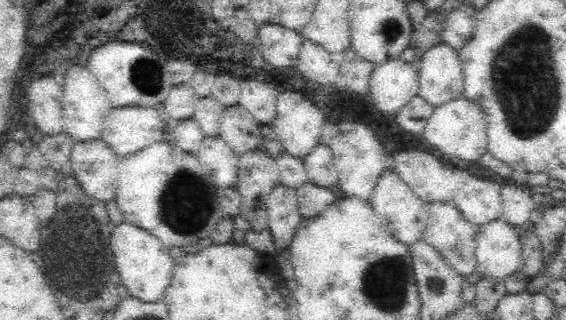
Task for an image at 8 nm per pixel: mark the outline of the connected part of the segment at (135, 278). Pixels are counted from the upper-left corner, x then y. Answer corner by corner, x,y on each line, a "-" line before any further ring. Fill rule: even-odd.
126,223
112,233
110,247
120,282
126,288
128,296
142,303
154,304
163,301
165,291
172,283
175,263
169,255
169,249
152,234
142,229
134,229

